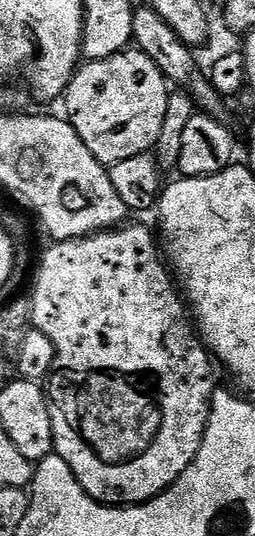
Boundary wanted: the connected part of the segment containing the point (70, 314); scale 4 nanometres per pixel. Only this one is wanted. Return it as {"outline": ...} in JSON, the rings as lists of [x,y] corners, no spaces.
{"outline":[[[125,224],[113,227],[102,233],[89,233],[86,237],[75,237],[73,241],[58,241],[49,244],[49,249],[40,257],[40,266],[35,266],[36,286],[32,289],[30,304],[32,307],[32,325],[42,331],[56,348],[56,358],[52,372],[46,381],[48,410],[52,420],[52,439],[54,452],[74,471],[78,483],[96,501],[104,505],[142,505],[154,499],[159,493],[167,491],[194,463],[202,447],[204,432],[208,426],[208,416],[212,413],[212,395],[218,388],[218,382],[212,378],[213,358],[206,348],[193,318],[189,306],[162,256],[158,237],[144,225]]]}

